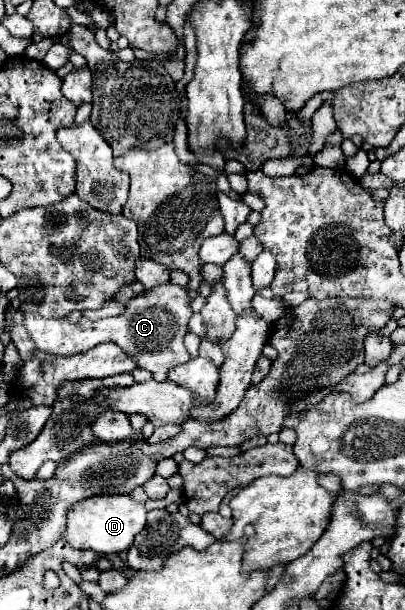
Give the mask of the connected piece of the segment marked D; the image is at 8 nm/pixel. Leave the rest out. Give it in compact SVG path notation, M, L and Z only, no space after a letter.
M103 494L87 498L67 514L67 542L75 548L91 548L99 554L117 554L133 544L133 538L147 524L147 508L131 494Z

